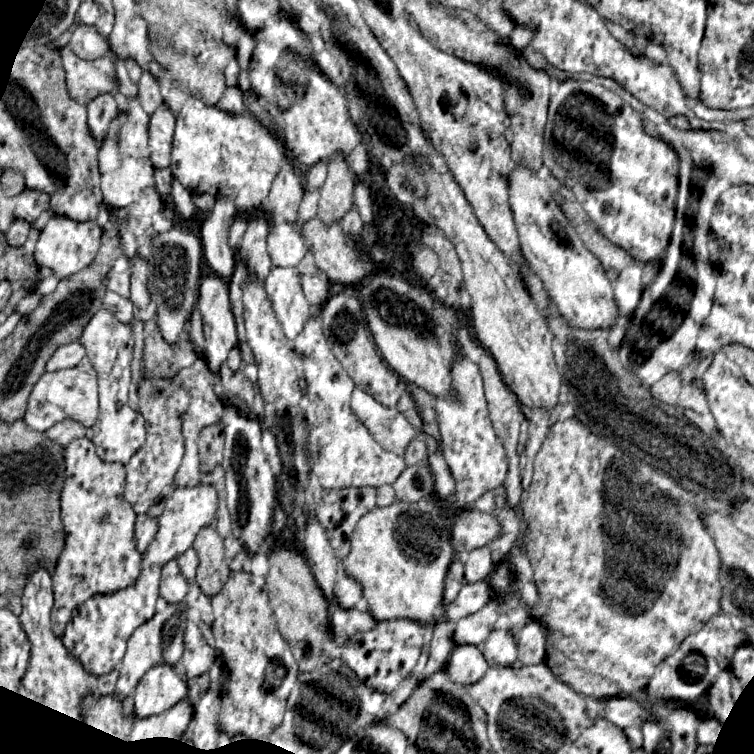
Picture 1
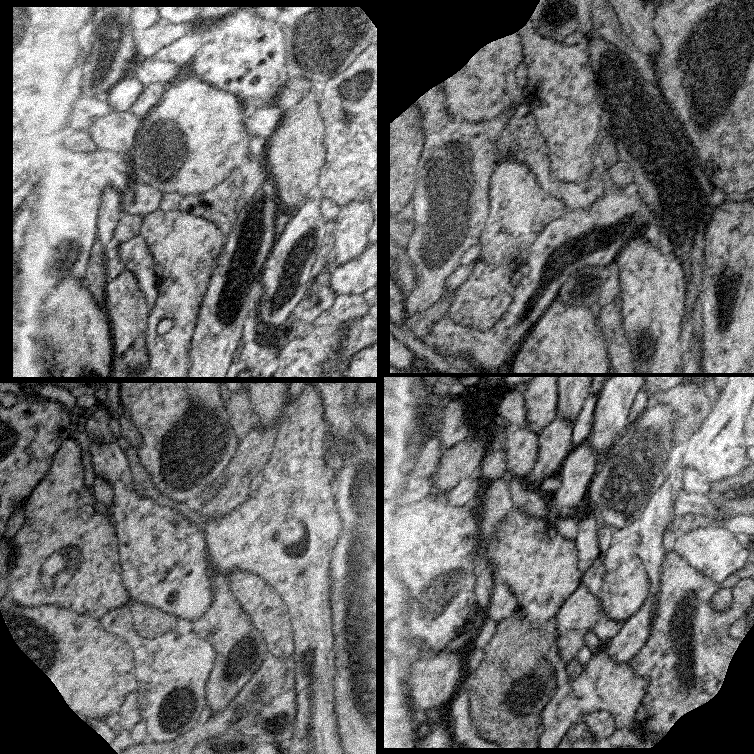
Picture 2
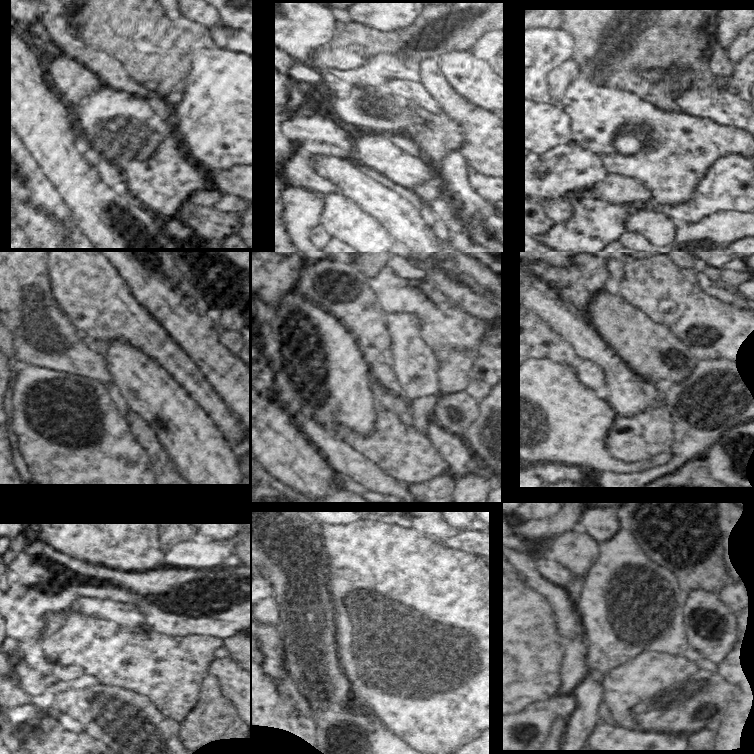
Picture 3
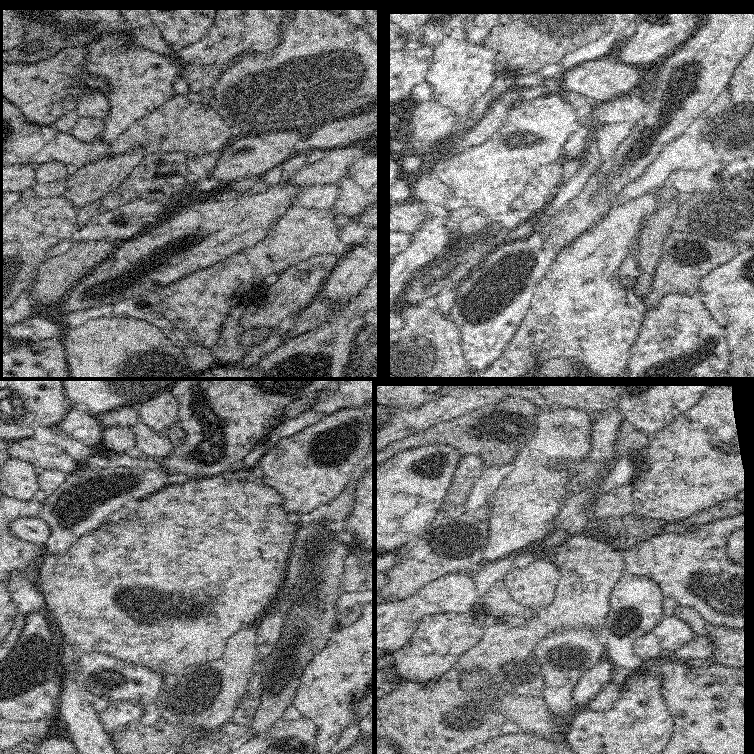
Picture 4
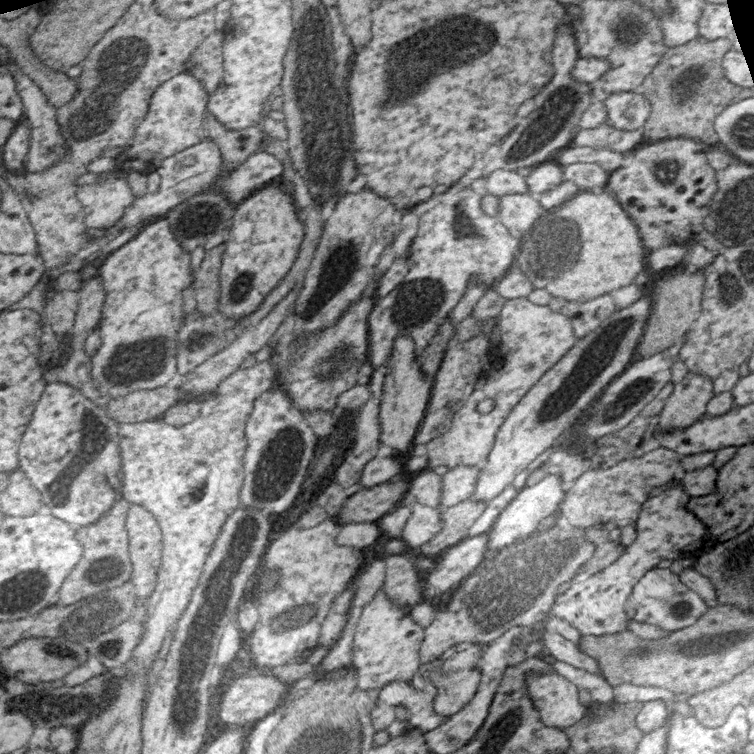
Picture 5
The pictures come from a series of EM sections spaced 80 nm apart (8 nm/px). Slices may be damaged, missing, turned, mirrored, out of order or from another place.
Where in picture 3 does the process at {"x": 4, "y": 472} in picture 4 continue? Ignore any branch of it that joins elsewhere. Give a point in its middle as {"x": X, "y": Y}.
{"x": 600, "y": 524}

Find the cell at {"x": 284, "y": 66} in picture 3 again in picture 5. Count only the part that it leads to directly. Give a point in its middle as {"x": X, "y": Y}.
{"x": 401, "y": 694}

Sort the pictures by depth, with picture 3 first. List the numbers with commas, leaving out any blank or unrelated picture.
3, 1, 2, 5, 4

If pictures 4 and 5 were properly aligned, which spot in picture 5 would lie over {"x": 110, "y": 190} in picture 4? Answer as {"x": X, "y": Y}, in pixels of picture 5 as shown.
{"x": 663, "y": 413}

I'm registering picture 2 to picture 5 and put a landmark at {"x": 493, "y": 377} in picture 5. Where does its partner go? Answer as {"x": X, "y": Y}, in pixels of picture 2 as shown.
{"x": 166, "y": 297}

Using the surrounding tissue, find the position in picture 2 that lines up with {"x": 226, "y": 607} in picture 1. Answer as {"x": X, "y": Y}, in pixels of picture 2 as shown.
{"x": 359, "y": 171}

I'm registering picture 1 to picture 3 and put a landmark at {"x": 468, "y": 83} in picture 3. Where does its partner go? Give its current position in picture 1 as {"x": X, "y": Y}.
{"x": 116, "y": 347}

